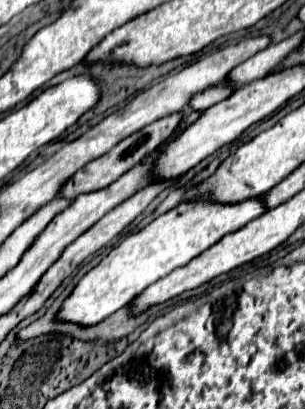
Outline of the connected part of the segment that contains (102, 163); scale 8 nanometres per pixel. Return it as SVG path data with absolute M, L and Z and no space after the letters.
M182 113L168 115L168 117L164 117L164 119L158 119L156 123L150 123L148 127L132 133L128 139L124 139L124 143L118 143L118 145L116 145L112 151L108 151L106 155L102 155L100 159L90 161L84 169L76 171L76 173L60 187L60 191L58 191L56 197L58 197L58 199L64 197L64 199L70 199L70 201L72 201L72 199L76 199L76 197L82 195L82 193L90 193L90 191L98 191L98 189L108 187L108 185L114 183L124 171L128 171L128 167L140 163L140 157L148 155L148 151L152 151L152 149L156 149L160 143L164 143L164 139L168 139L168 135L172 135L172 131L176 131L180 119L182 119Z

